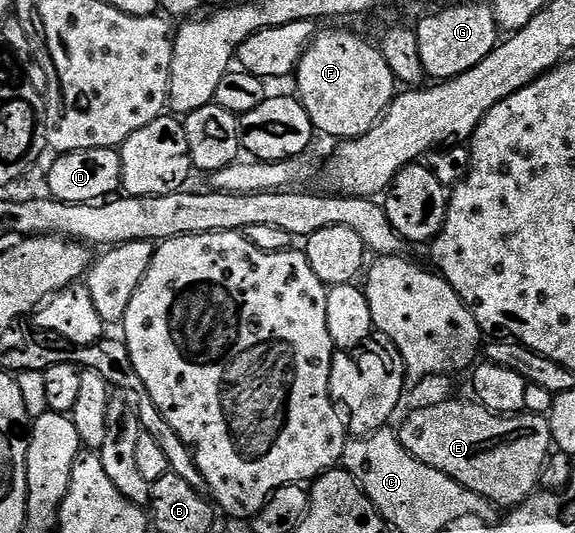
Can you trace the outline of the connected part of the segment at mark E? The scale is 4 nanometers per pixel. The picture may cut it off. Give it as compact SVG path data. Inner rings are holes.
M449 399L446 403L433 403L430 407L421 407L413 411L399 427L401 444L423 465L439 469L459 485L473 491L479 497L492 503L494 508L512 509L524 503L538 490L541 468L551 454L554 446L549 420L544 415L518 413L515 415L494 415L476 401L464 403L461 399Z

